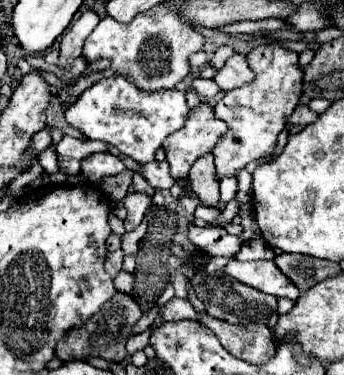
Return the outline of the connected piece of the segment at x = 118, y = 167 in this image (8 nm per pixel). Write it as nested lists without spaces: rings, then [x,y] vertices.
[[[102,152],[90,154],[80,164],[82,164],[82,174],[94,184],[104,176],[114,176],[114,174],[120,174],[126,170],[126,166],[122,164],[120,158],[116,158],[112,154],[102,154]]]

